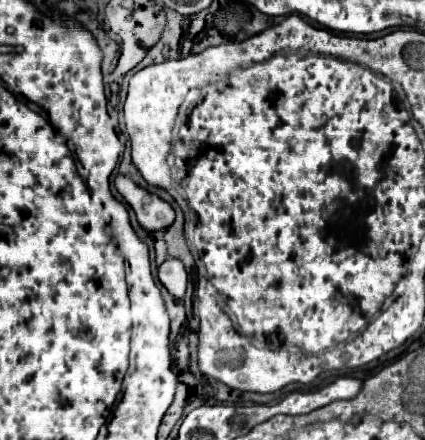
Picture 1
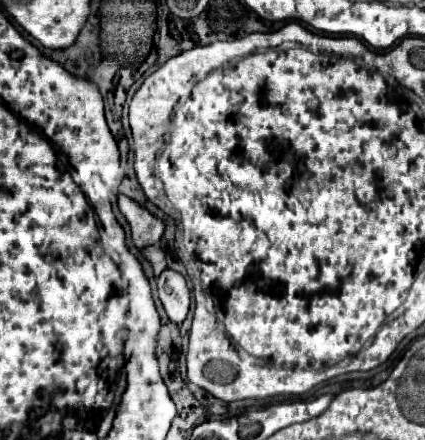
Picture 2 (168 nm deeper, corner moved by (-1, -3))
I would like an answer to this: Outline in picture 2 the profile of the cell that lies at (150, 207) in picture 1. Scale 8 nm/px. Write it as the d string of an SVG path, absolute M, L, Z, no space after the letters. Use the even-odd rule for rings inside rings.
M119 195L117 205L131 227L131 241L137 249L155 245L161 239L165 225L159 219L155 219L147 209L143 209L141 205L137 205L133 199L125 195Z

